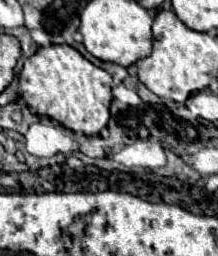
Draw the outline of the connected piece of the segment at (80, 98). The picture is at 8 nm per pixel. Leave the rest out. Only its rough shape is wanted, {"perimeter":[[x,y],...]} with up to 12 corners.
{"perimeter":[[70,45],[24,61],[20,97],[86,137],[110,119],[112,77]]}

